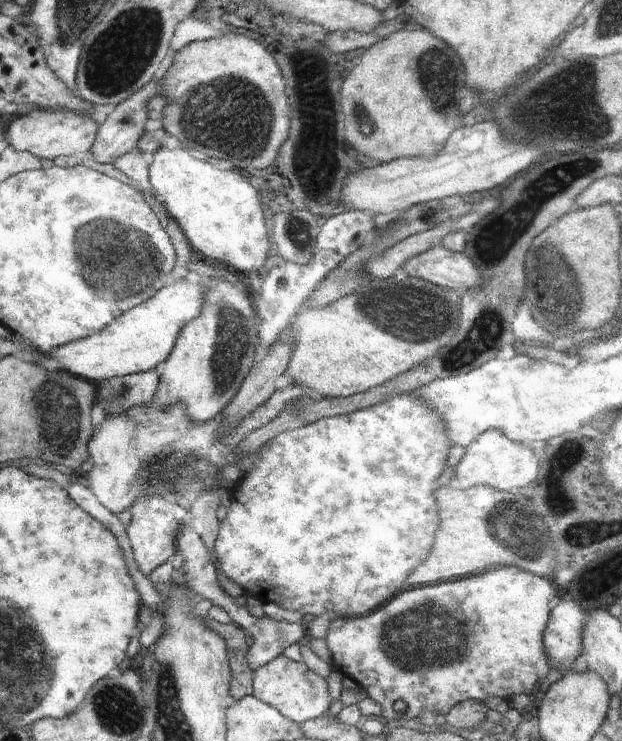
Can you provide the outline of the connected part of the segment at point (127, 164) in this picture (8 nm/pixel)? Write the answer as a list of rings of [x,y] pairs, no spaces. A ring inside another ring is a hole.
[[[134,148],[126,152],[124,156],[120,156],[118,160],[114,160],[112,165],[132,180],[132,187],[150,193],[156,202],[159,202],[160,199],[150,184],[148,171],[150,159],[151,157],[142,154],[138,148]]]

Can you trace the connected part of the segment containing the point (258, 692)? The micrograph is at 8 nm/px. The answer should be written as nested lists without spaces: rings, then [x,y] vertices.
[[[280,655],[253,672],[253,696],[272,706],[288,720],[298,724],[327,715],[333,699],[328,691],[326,678],[318,676],[303,662],[294,662]]]

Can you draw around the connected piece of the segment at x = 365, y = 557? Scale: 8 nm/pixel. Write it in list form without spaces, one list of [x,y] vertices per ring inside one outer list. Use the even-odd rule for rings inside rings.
[[[400,392],[395,396],[384,398],[383,402],[362,410],[356,410],[352,414],[336,416],[336,418],[320,418],[312,424],[285,430],[274,438],[268,440],[256,453],[254,466],[262,470],[254,470],[252,474],[258,478],[260,484],[250,488],[250,498],[248,502],[240,504],[230,504],[226,518],[220,524],[220,536],[215,540],[213,557],[217,570],[228,578],[234,580],[244,593],[259,598],[262,604],[274,602],[284,610],[300,612],[306,621],[331,612],[337,617],[352,616],[358,617],[362,614],[370,614],[372,610],[380,608],[384,602],[388,602],[394,592],[400,590],[404,584],[406,576],[428,556],[432,544],[434,544],[434,534],[438,528],[438,516],[436,516],[436,504],[434,504],[434,488],[436,488],[438,476],[442,474],[448,465],[447,455],[454,444],[448,438],[446,422],[428,402],[418,394],[413,392]],[[330,604],[338,604],[336,610],[330,608]]]

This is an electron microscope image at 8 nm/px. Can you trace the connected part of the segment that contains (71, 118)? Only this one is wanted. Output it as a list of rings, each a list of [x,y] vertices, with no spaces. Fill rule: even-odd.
[[[31,108],[20,113],[6,128],[8,144],[18,152],[30,152],[40,159],[53,160],[58,156],[76,155],[89,152],[98,132],[98,119],[90,115],[70,110],[52,110]]]

